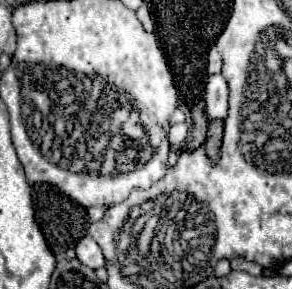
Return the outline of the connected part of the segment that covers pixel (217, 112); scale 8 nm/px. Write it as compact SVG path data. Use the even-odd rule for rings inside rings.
M212 74L206 80L204 90L206 114L210 120L224 120L228 116L228 82L222 74Z

